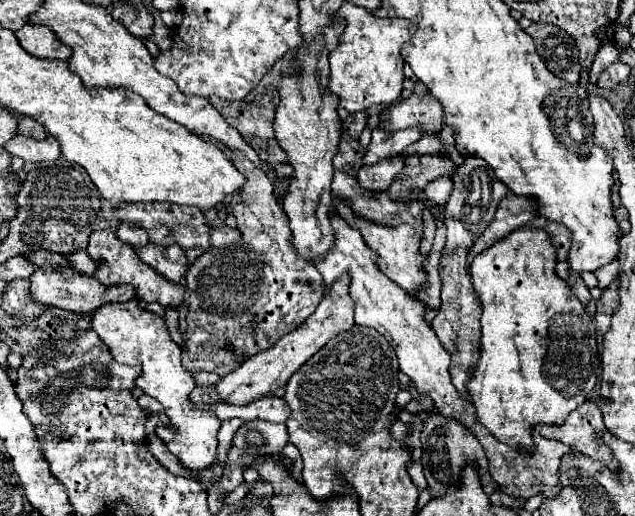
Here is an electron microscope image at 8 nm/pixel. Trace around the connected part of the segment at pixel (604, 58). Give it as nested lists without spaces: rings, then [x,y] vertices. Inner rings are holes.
[[[605,40],[605,42],[603,42],[603,48],[599,48],[599,52],[595,54],[595,64],[591,66],[589,80],[591,80],[591,82],[597,82],[599,72],[603,72],[603,68],[607,68],[609,64],[613,64],[613,62],[617,62],[617,60],[619,60],[619,50],[617,50],[617,46],[615,46],[611,40]]]

